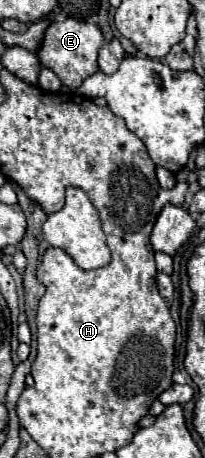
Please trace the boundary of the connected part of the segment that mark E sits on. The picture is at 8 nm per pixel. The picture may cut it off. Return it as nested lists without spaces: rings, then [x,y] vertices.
[[[67,17],[65,21],[55,21],[49,25],[45,31],[45,43],[37,55],[41,59],[41,65],[51,69],[63,81],[63,85],[69,87],[69,91],[77,91],[77,87],[81,87],[87,77],[97,73],[97,53],[103,43],[105,39],[97,25]]]

